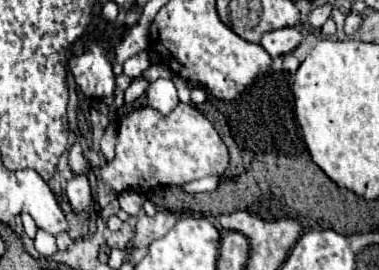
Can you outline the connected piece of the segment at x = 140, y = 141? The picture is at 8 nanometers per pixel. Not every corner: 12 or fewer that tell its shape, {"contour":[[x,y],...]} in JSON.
{"contour":[[180,103],[118,125],[106,191],[182,185],[228,169],[212,123]]}

